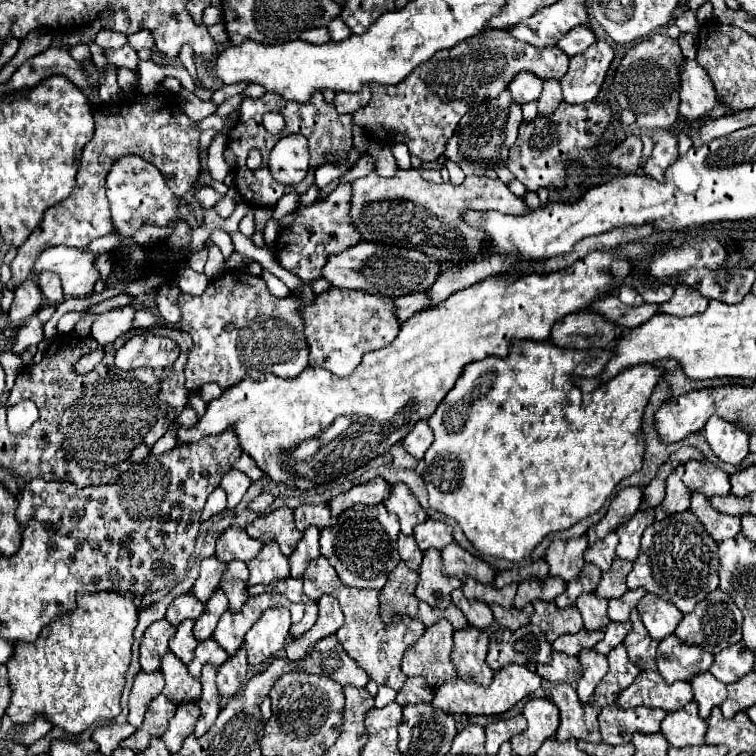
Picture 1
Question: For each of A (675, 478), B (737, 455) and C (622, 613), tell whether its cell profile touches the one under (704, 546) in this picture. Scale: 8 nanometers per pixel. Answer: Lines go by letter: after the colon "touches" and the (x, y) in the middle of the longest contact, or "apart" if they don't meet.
A: touches (671, 514)
B: apart
C: touches (639, 587)

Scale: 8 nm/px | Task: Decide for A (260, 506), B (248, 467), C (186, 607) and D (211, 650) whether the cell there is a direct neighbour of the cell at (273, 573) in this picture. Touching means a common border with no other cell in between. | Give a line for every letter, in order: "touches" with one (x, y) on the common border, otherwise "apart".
A: apart
B: apart
C: apart
D: apart

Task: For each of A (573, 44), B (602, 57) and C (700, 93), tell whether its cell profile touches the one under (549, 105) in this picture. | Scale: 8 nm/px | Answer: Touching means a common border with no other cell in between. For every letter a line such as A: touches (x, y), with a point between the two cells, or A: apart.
A: apart
B: touches (561, 90)
C: apart

